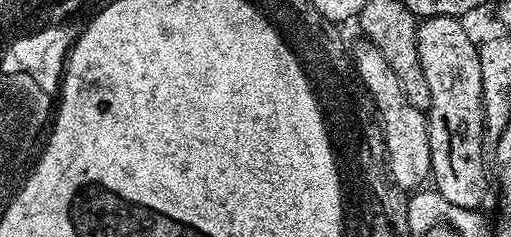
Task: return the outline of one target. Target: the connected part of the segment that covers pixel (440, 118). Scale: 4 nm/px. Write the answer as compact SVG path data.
M425 18L416 27L416 44L422 76L430 88L430 108L426 112L430 136L430 182L445 200L459 208L480 210L488 194L488 174L484 171L484 101L482 100L482 64L480 47L468 35L460 18Z

